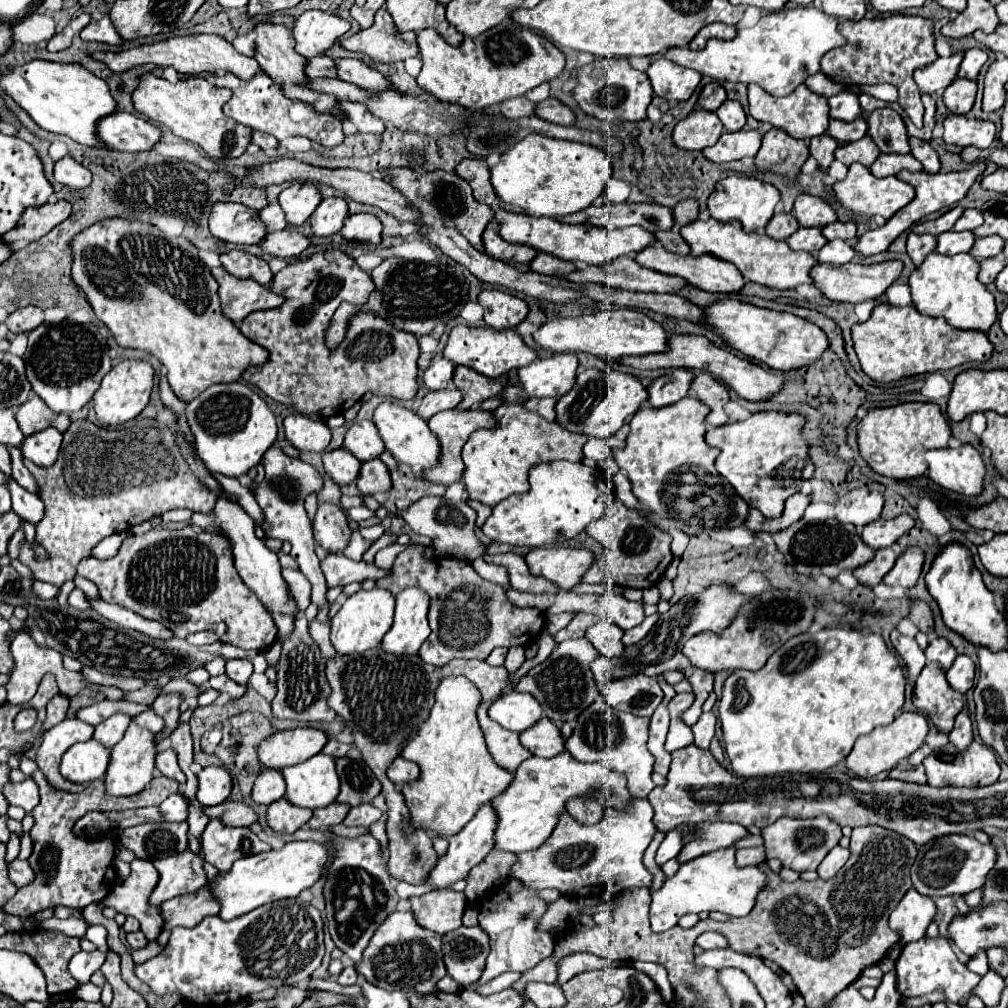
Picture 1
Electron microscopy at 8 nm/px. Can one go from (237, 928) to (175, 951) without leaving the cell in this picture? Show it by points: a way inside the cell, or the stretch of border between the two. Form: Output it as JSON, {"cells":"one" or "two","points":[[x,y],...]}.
{"cells":"one","points":[[231,937],[215,950],[212,958],[179,943]]}

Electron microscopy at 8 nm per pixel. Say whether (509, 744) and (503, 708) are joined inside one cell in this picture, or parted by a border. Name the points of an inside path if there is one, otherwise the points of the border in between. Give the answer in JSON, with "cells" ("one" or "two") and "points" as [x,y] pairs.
{"cells":"two","points":[[495,700],[495,703],[489,708],[489,716],[504,727],[504,729],[515,731],[519,734]]}

